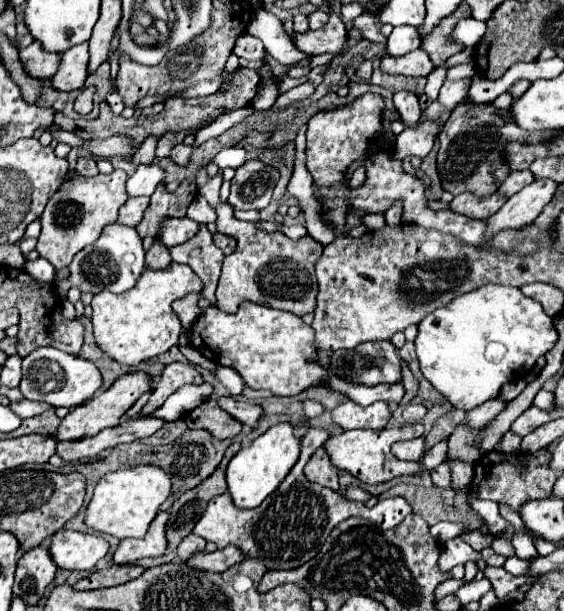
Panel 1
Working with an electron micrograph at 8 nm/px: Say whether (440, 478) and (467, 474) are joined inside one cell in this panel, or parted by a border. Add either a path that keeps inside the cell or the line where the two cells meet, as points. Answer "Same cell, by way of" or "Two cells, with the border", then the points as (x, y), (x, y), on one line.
Two cells, with the border (444, 460), (448, 462), (450, 487)

